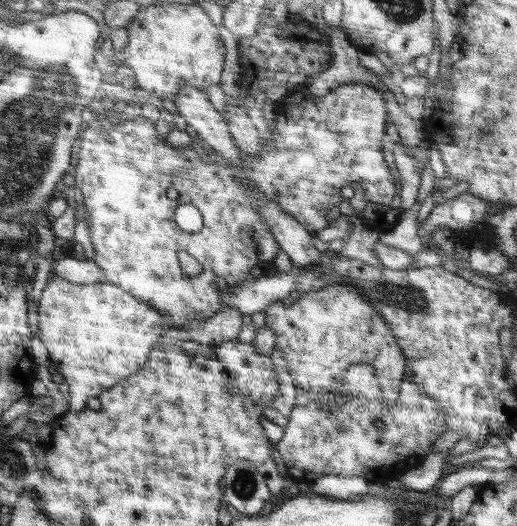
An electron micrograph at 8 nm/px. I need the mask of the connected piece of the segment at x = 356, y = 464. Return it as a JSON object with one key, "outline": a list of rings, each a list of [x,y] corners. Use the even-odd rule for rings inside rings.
{"outline":[[[357,363],[343,371],[343,388],[343,396],[338,402],[332,400],[330,409],[321,409],[314,402],[292,409],[285,434],[277,442],[290,477],[310,483],[324,475],[353,475],[386,485],[417,467],[447,432],[445,411],[413,383],[411,375],[401,381],[398,405],[391,409],[382,407],[381,385],[369,363]],[[379,419],[383,419],[381,428],[373,425]]]}

